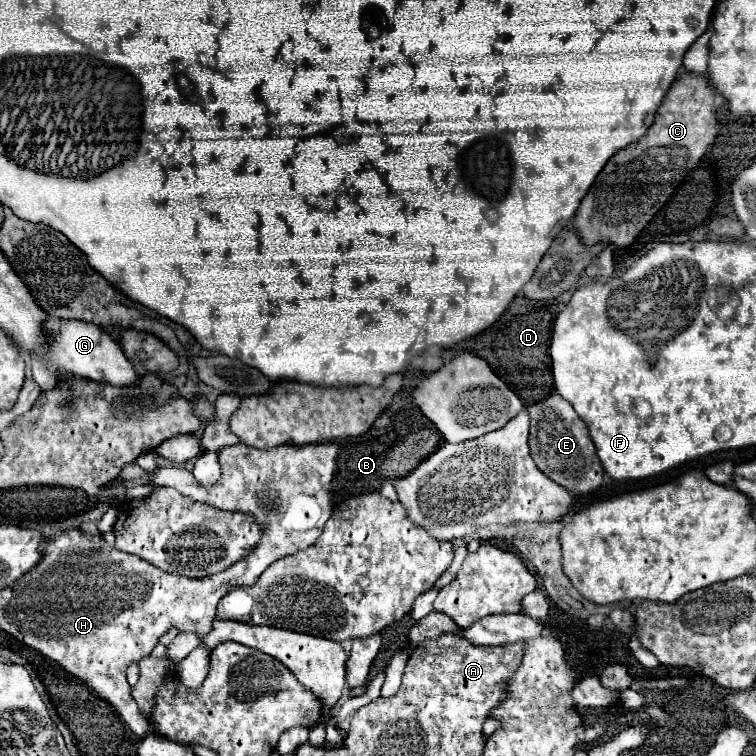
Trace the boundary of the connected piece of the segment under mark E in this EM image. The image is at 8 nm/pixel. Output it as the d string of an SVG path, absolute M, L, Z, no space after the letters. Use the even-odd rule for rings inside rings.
M554 394L554 396L548 396L548 398L532 404L528 410L532 416L532 422L530 422L530 456L532 456L534 464L536 466L538 464L554 464L552 472L544 468L544 474L548 478L552 478L556 484L564 486L574 496L594 492L604 482L604 470L602 470L602 464L596 456L596 448L588 436L586 424L574 412L572 404L566 402L562 396Z

